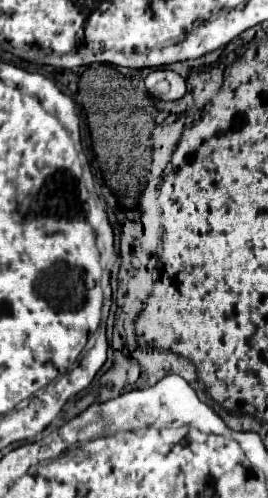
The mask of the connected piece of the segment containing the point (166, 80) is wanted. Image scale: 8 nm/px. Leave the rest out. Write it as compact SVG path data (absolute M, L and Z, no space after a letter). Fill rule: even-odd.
M154 69L146 77L146 89L152 97L162 101L176 101L186 93L184 79L170 69Z

